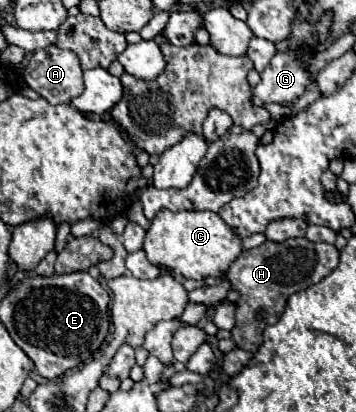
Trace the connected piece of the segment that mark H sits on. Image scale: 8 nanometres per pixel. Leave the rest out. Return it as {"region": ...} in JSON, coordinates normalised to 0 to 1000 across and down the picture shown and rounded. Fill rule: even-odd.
{"region":[[[817,578],[817,583],[801,583],[795,592],[739,587],[728,602],[705,602],[705,607],[677,612],[677,621],[643,650],[649,699],[660,699],[660,704],[677,709],[677,728],[666,733],[666,762],[660,762],[666,786],[649,801],[649,811],[654,811],[649,820],[660,825],[660,835],[671,845],[683,845],[683,850],[722,854],[722,845],[739,830],[739,801],[756,786],[772,786],[784,777],[784,767],[795,762],[795,748],[801,748],[806,723],[823,709],[840,709],[840,704],[868,699],[868,694],[890,689],[896,680],[907,680],[930,655],[947,650],[947,641],[952,641],[952,607],[935,592],[913,592],[913,587],[885,592],[885,587],[868,587],[857,578]]]}

